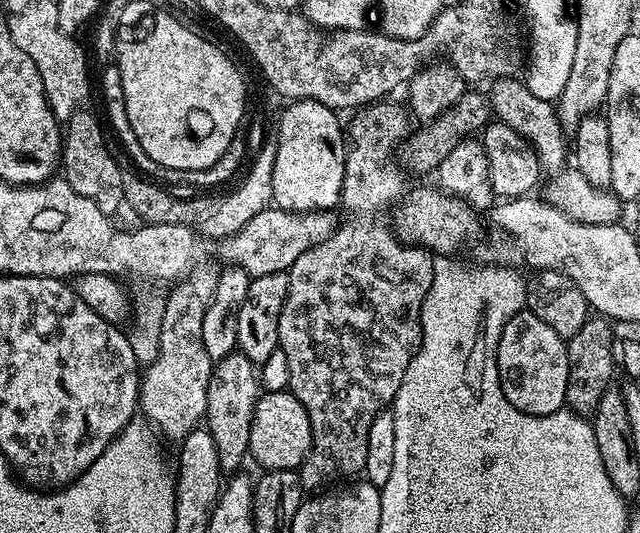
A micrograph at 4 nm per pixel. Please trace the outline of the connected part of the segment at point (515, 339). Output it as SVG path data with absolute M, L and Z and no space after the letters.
M528 312L511 315L499 336L497 367L503 392L507 396L507 400L511 400L511 404L515 404L515 408L528 414L554 414L565 406L569 348L566 339L558 336L548 324L543 324L543 320L539 320L539 316Z

